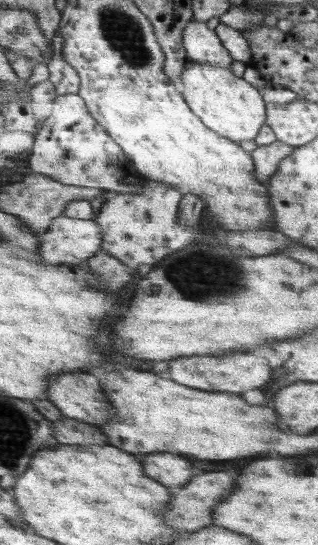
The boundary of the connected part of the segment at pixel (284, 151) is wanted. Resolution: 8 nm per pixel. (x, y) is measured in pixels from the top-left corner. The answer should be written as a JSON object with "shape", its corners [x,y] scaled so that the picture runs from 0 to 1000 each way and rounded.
{"shape":[[[871,257],[833,268],[808,268],[789,281],[805,299],[805,323],[840,336],[877,314],[884,297],[928,281],[931,270]]]}

